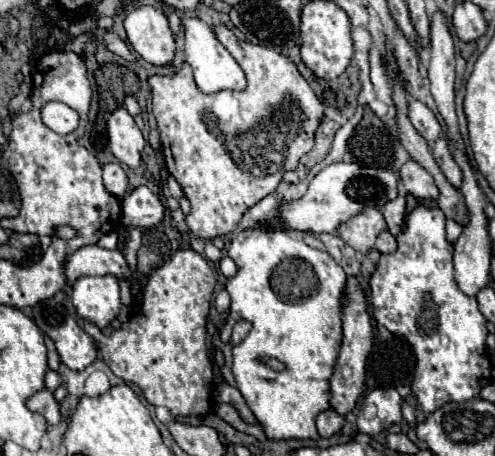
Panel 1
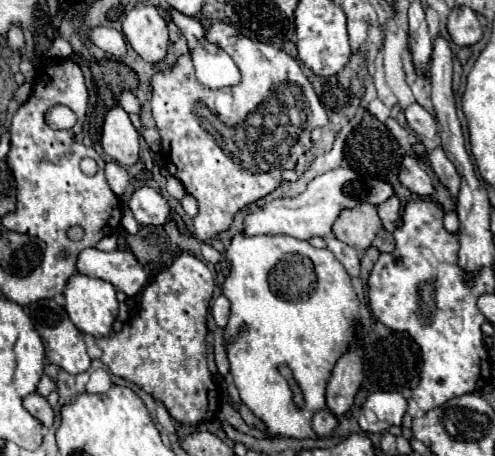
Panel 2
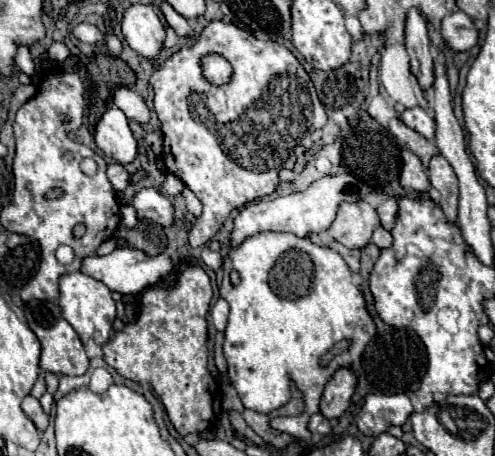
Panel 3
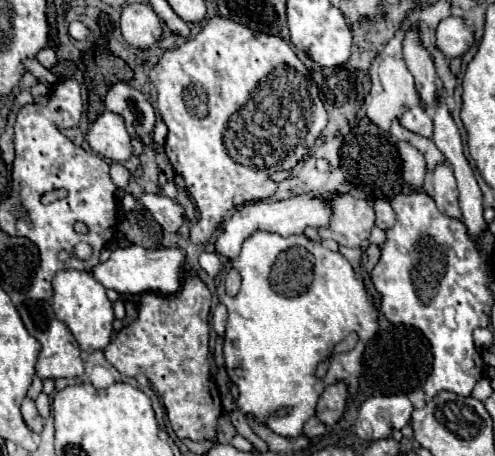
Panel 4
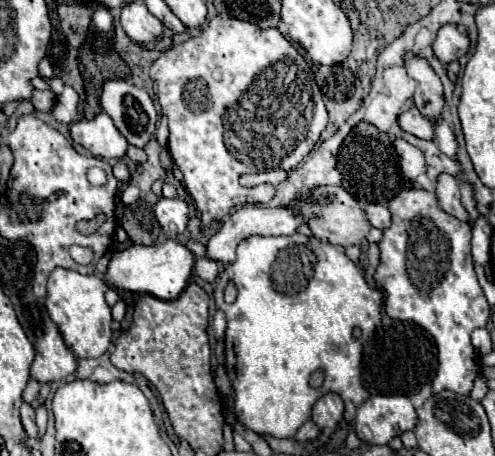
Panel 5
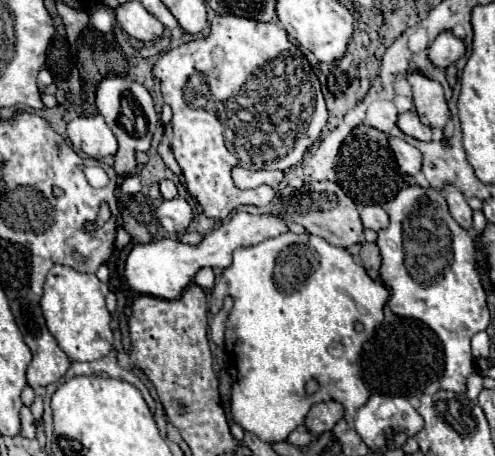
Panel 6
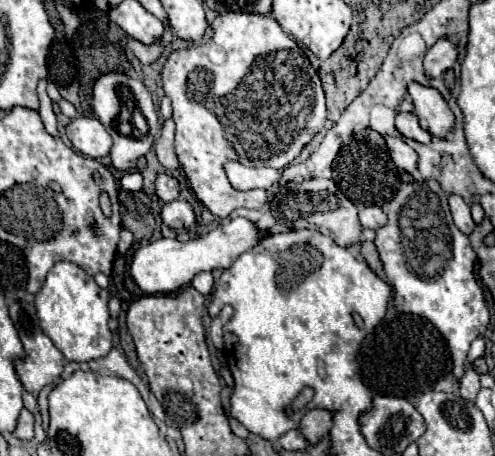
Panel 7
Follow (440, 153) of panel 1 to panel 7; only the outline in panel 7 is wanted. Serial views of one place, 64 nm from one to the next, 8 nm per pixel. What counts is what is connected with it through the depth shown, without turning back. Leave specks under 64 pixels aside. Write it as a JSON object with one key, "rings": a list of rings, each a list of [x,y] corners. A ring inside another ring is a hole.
{"rings":[[[450,194],[448,196],[448,204],[450,204],[450,212],[452,212],[452,218],[454,218],[454,224],[464,234],[472,234],[476,224],[474,224],[474,220],[470,216],[470,206],[464,202],[464,198],[456,196],[456,194]]]}

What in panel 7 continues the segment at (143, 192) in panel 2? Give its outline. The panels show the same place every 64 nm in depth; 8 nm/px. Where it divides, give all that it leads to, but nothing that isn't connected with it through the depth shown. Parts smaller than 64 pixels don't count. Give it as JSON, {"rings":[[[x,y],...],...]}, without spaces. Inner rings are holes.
{"rings":[[[178,198],[174,202],[168,202],[162,206],[162,222],[170,228],[170,230],[178,230],[178,228],[190,228],[196,218],[194,218],[194,210],[192,206],[184,200],[184,198]]]}

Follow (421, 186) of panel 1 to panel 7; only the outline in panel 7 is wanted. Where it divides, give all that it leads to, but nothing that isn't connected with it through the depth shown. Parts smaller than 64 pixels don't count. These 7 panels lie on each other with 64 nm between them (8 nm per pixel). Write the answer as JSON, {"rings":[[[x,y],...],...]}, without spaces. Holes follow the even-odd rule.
{"rings":[[[386,136],[386,144],[390,148],[390,156],[392,156],[392,162],[400,168],[400,170],[406,170],[406,172],[414,172],[416,170],[416,152],[402,140],[402,138],[394,138],[394,136]]]}

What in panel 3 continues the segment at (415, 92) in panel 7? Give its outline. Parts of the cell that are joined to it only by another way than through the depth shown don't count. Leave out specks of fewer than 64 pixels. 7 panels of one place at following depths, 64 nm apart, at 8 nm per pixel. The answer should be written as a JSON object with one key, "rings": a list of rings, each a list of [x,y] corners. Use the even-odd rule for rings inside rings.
{"rings":[[[410,8],[406,18],[406,50],[410,56],[410,70],[424,90],[432,86],[434,54],[426,30],[426,18],[418,8]]]}

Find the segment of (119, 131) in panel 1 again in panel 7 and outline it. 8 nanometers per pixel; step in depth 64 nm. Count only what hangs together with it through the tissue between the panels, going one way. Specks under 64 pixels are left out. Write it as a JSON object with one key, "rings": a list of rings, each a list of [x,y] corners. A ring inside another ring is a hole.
{"rings":[[[74,118],[66,126],[66,136],[70,138],[76,152],[90,156],[90,158],[102,158],[108,156],[112,150],[112,138],[108,136],[106,128],[100,124],[98,118]]]}

